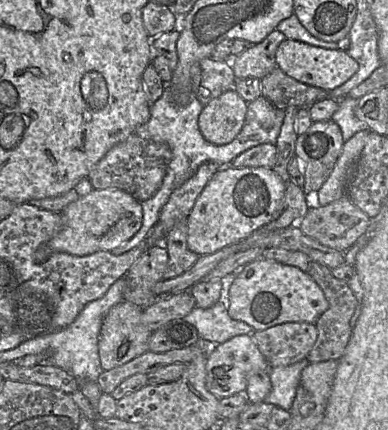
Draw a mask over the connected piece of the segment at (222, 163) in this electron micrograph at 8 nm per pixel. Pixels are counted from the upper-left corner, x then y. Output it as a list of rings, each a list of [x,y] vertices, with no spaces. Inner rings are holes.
[[[166,85],[161,97],[151,105],[149,120],[135,129],[134,133],[144,139],[151,139],[155,142],[167,144],[172,151],[172,159],[167,166],[161,187],[151,198],[141,202],[143,209],[141,228],[127,242],[111,250],[114,255],[123,254],[137,247],[143,241],[153,225],[158,222],[160,211],[168,201],[172,192],[188,180],[201,164],[205,162],[215,162],[220,168],[222,168],[231,165],[232,161],[239,154],[254,146],[263,143],[276,145],[285,117],[285,111],[277,109],[276,118],[271,128],[264,129],[257,121],[247,121],[244,123],[239,134],[230,143],[225,145],[214,145],[206,141],[199,130],[198,117],[203,107],[203,104],[193,93],[190,96],[189,102],[185,106],[178,106],[173,101],[170,87]]]

